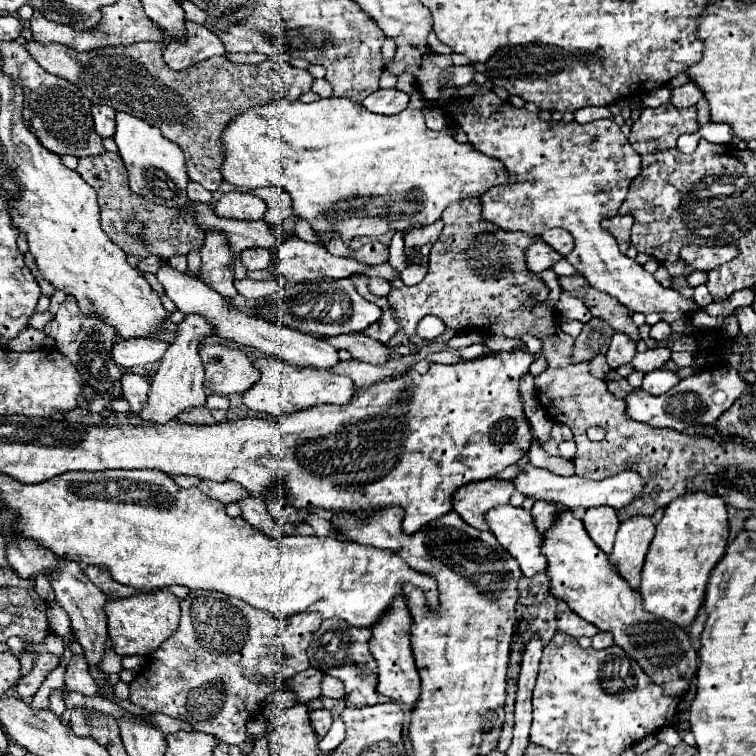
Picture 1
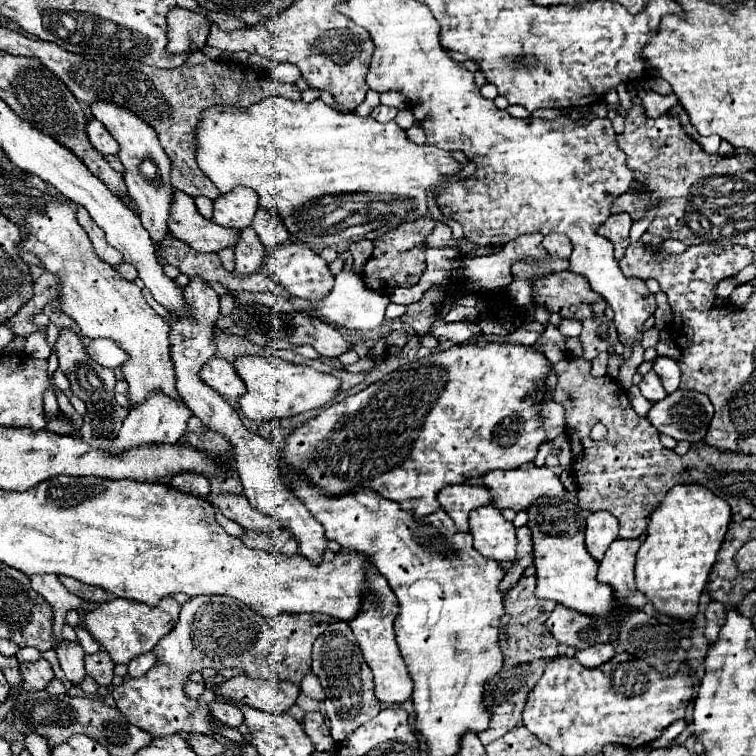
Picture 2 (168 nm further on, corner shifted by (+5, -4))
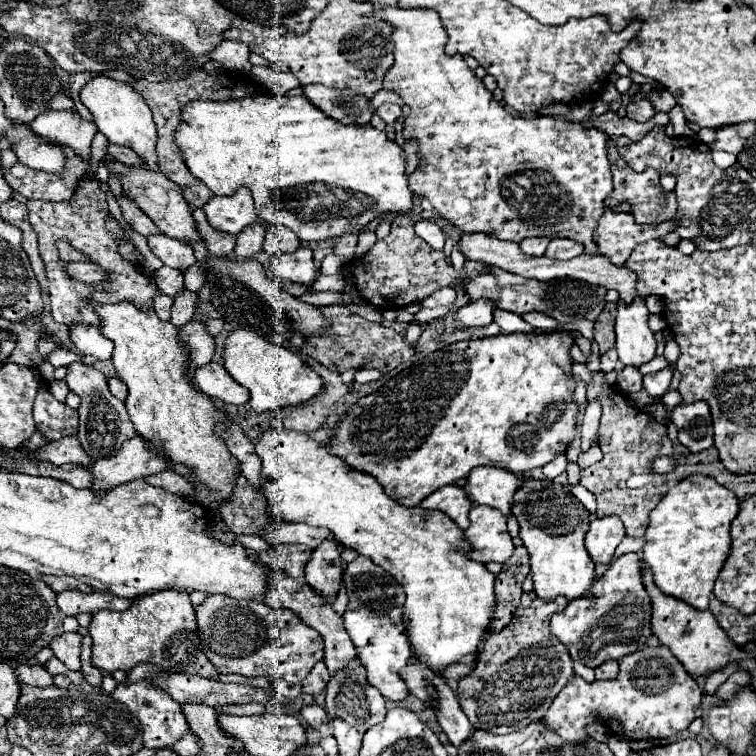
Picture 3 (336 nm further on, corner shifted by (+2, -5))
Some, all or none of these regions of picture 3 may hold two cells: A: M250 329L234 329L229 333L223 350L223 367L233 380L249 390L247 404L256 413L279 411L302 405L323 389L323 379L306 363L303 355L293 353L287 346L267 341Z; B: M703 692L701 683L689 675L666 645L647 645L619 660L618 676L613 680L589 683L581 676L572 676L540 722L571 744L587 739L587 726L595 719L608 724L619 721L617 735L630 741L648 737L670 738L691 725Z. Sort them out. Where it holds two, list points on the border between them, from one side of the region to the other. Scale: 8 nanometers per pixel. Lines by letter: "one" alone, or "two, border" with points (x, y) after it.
A: one
B: one

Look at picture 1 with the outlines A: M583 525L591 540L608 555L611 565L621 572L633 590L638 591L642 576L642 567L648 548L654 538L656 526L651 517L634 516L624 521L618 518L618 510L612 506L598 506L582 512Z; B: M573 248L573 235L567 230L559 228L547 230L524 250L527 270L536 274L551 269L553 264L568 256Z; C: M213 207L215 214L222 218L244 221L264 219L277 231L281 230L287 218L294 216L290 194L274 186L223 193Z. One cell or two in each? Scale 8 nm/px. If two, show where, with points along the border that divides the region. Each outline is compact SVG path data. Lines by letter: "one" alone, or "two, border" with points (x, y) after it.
A: two, border (620, 521), (612, 549), (608, 555)
B: two, border (539, 238), (548, 243), (563, 257)
C: two, border (251, 192), (258, 196), (265, 204), (263, 218)

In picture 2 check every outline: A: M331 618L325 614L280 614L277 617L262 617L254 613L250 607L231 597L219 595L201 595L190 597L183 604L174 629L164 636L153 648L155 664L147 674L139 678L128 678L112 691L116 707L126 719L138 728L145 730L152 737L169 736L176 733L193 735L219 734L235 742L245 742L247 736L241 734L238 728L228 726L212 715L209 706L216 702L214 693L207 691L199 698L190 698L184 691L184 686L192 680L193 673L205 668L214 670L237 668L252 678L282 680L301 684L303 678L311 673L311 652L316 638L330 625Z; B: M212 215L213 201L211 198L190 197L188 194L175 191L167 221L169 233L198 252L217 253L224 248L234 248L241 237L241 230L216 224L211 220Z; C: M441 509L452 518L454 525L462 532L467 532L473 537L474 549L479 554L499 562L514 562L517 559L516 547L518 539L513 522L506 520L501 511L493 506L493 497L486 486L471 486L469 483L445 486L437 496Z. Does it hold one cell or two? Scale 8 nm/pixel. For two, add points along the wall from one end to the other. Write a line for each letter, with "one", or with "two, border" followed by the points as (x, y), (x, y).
A: one
B: two, border (193, 197), (195, 207), (205, 217), (210, 219)
C: two, border (492, 505), (476, 507), (468, 515), (469, 532)

